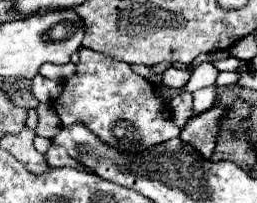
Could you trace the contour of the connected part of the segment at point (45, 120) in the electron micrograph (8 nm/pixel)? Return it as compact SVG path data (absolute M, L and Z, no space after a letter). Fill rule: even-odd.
M37 105L37 113L39 113L39 125L35 129L35 133L39 137L47 137L53 139L59 131L61 131L61 121L57 119L55 109L51 109L51 105Z

